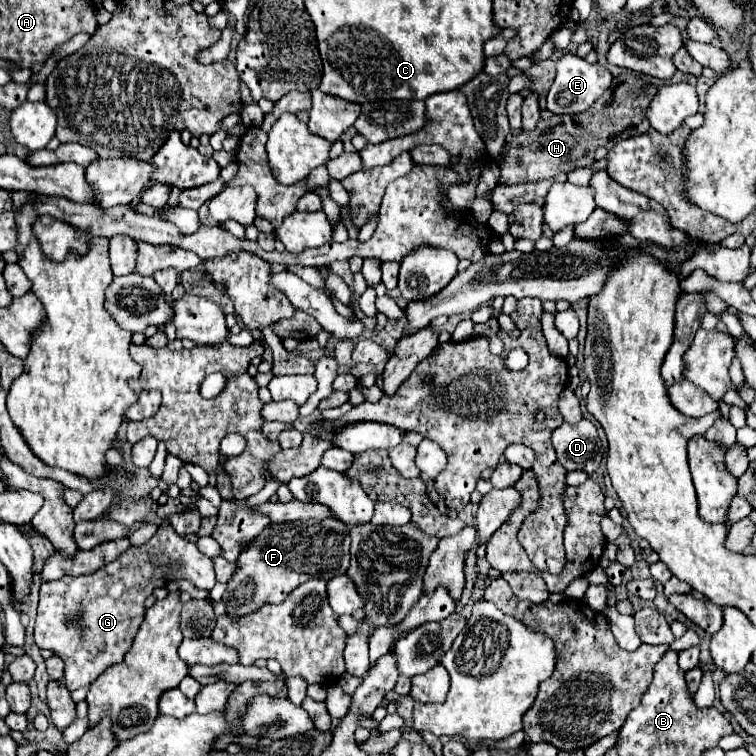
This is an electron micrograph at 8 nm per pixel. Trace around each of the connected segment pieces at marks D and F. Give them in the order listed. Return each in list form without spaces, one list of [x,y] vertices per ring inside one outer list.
[[[583,419],[575,425],[563,423],[553,431],[553,447],[559,463],[567,471],[587,471],[593,473],[601,463],[601,447],[595,425]]]
[[[323,519],[323,521],[285,521],[283,525],[269,523],[247,549],[241,551],[237,559],[235,577],[227,583],[227,591],[223,595],[223,603],[229,615],[249,615],[251,607],[263,607],[267,603],[285,601],[291,589],[309,581],[309,579],[331,579],[343,575],[349,567],[349,527],[337,519]]]

